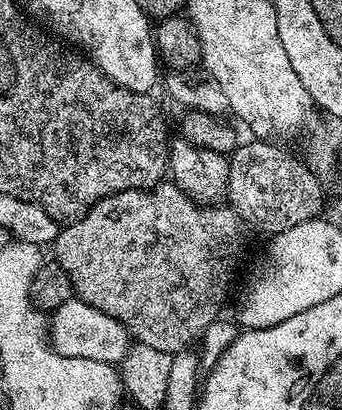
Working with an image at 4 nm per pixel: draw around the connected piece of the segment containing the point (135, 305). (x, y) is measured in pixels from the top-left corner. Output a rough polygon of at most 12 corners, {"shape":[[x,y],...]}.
{"shape":[[115,191],[55,238],[77,298],[174,356],[247,247],[230,205]]}

